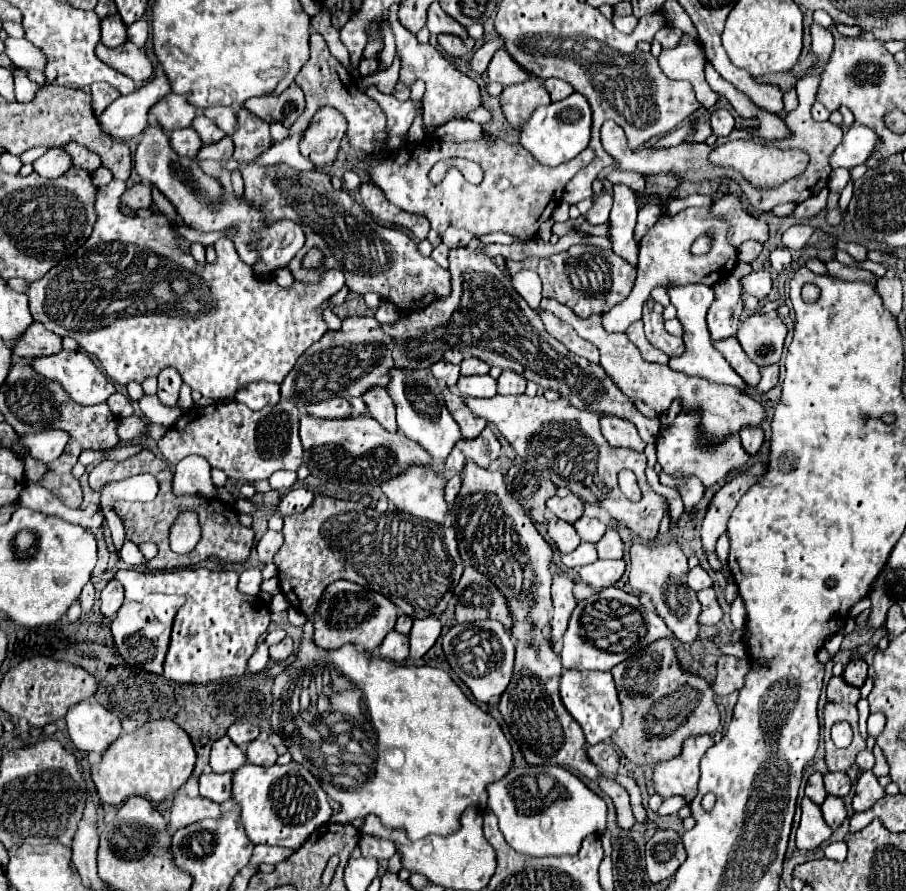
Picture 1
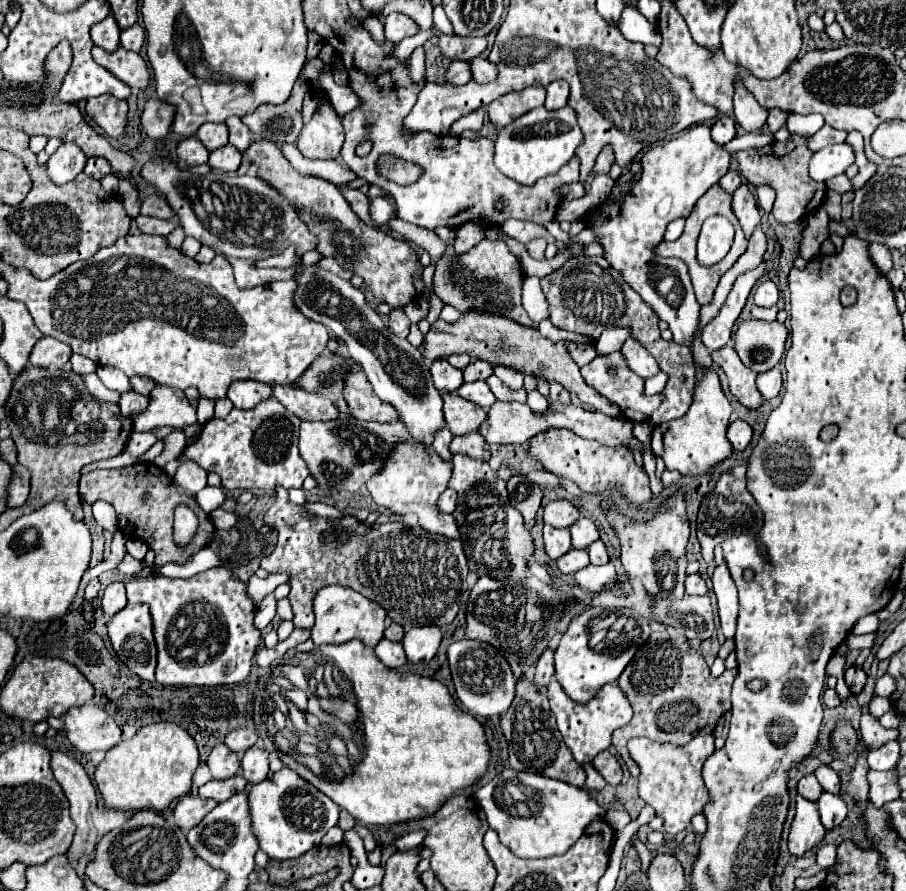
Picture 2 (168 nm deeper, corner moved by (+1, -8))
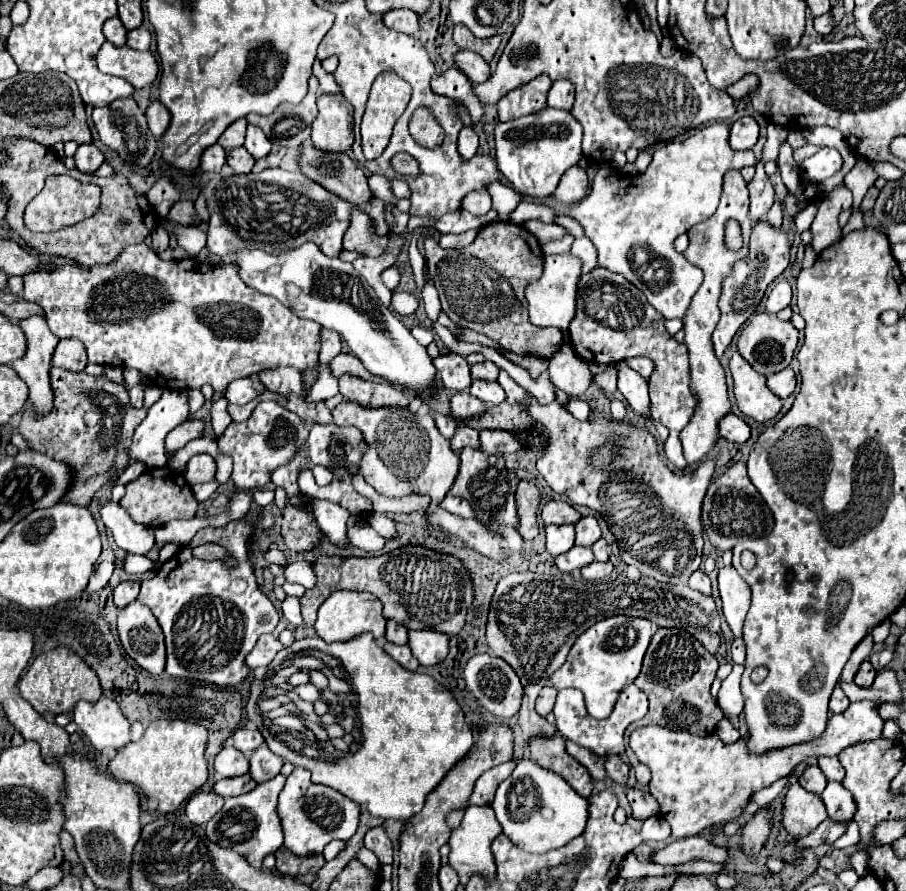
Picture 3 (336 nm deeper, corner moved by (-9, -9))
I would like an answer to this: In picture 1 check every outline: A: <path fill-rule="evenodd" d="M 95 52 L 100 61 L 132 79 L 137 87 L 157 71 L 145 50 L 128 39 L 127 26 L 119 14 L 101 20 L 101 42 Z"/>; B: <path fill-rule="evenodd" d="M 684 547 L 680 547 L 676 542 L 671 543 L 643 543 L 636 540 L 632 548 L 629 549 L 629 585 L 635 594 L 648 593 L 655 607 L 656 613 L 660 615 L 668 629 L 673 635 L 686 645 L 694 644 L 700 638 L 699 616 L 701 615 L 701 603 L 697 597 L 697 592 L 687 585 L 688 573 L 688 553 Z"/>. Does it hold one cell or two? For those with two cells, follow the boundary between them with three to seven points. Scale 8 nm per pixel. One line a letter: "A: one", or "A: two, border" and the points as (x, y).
A: two, border (129, 40), (114, 47), (100, 42)
B: one

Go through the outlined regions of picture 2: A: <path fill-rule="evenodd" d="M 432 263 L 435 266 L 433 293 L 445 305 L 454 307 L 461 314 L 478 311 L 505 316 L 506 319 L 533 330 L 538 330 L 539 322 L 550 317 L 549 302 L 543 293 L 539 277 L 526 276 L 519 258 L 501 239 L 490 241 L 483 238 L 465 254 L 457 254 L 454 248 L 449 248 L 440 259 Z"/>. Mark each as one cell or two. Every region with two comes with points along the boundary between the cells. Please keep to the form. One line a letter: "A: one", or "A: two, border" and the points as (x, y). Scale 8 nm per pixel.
A: two, border (526, 276), (521, 283), (521, 306), (525, 313), (538, 323)

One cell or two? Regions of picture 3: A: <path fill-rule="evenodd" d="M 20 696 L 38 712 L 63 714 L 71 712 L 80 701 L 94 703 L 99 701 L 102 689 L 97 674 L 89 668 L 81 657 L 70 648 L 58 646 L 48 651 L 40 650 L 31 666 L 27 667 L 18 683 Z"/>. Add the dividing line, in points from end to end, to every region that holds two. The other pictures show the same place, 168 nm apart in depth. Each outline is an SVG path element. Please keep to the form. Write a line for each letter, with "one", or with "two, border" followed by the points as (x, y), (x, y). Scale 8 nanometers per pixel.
A: one

